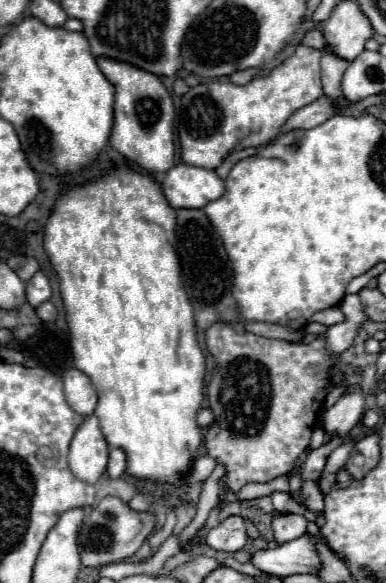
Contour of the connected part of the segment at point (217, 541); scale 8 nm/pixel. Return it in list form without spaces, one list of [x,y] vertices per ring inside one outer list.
[[[227,517],[207,533],[207,545],[215,551],[241,551],[247,543],[247,523],[239,517]]]

